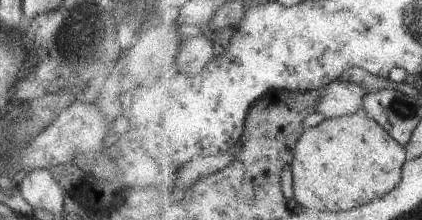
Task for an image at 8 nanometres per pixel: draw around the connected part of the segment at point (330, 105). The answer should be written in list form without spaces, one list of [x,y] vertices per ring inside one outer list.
[[[335,79],[321,88],[321,100],[316,112],[327,119],[363,112],[365,96],[369,91],[360,83]]]

